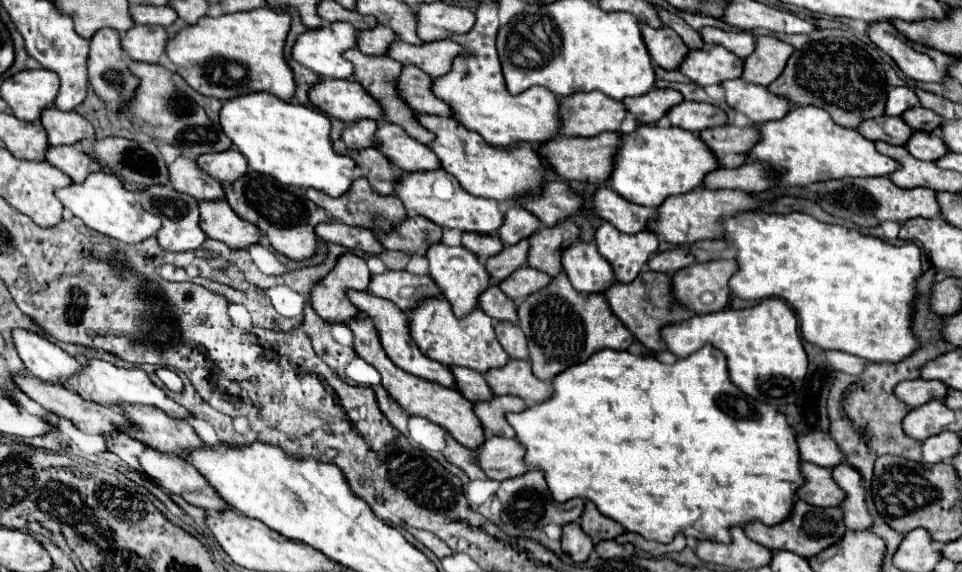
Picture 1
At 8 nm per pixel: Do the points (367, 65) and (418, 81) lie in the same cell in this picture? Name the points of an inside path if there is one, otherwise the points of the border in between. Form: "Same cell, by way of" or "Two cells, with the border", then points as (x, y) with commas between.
Two cells, with the border (403, 67), (401, 69), (400, 77), (397, 77), (396, 80), (396, 92), (397, 95), (415, 113)

